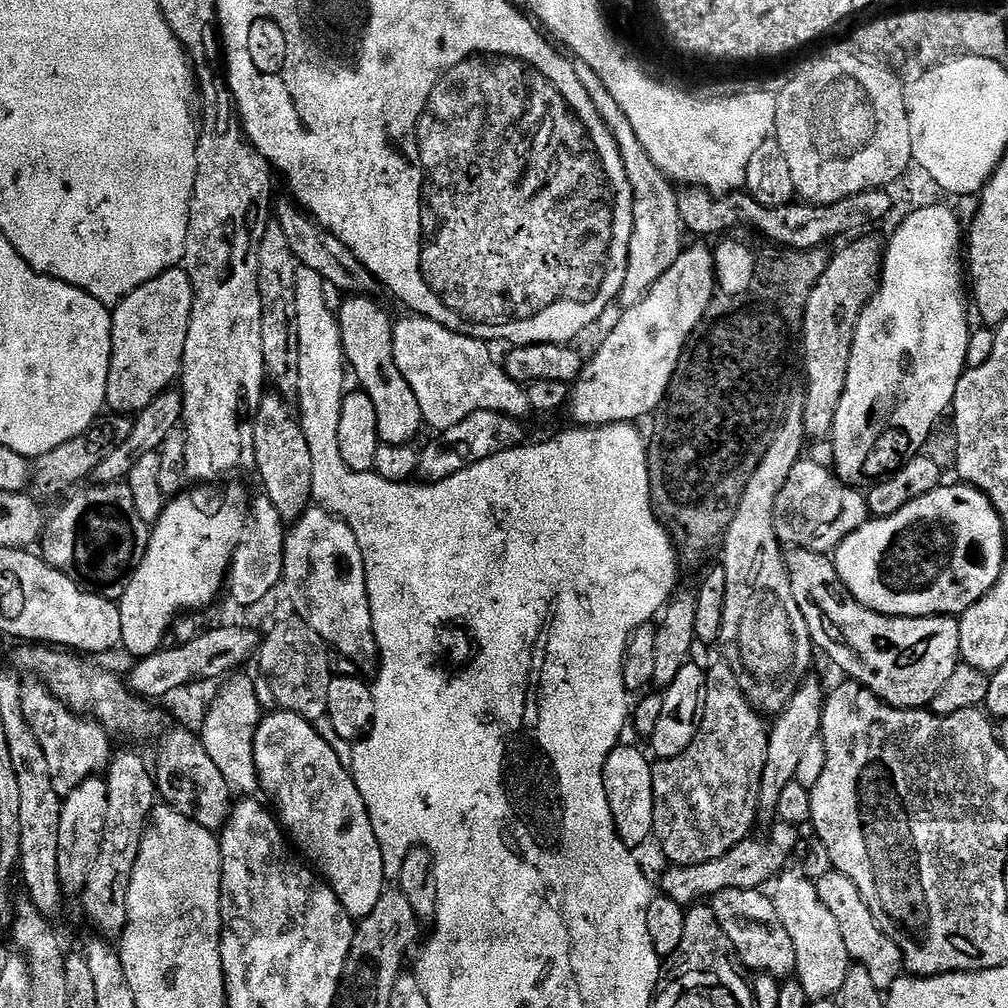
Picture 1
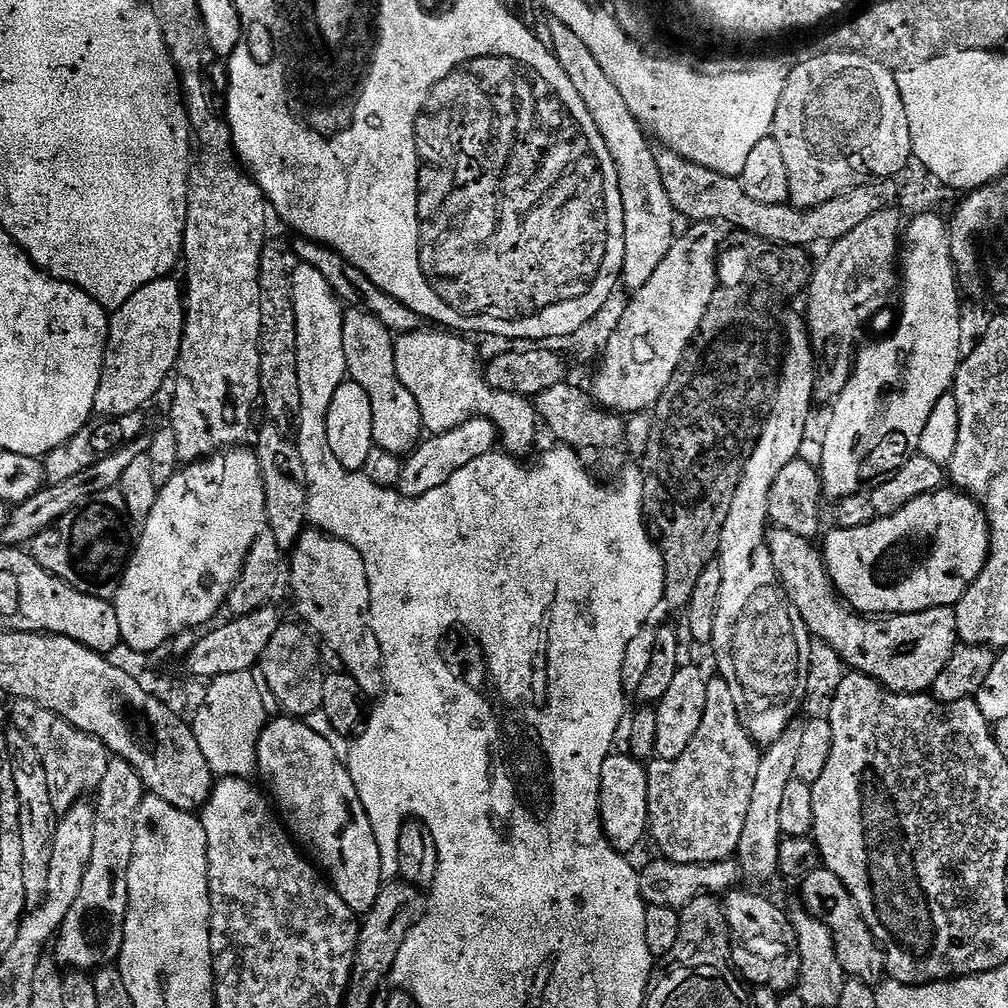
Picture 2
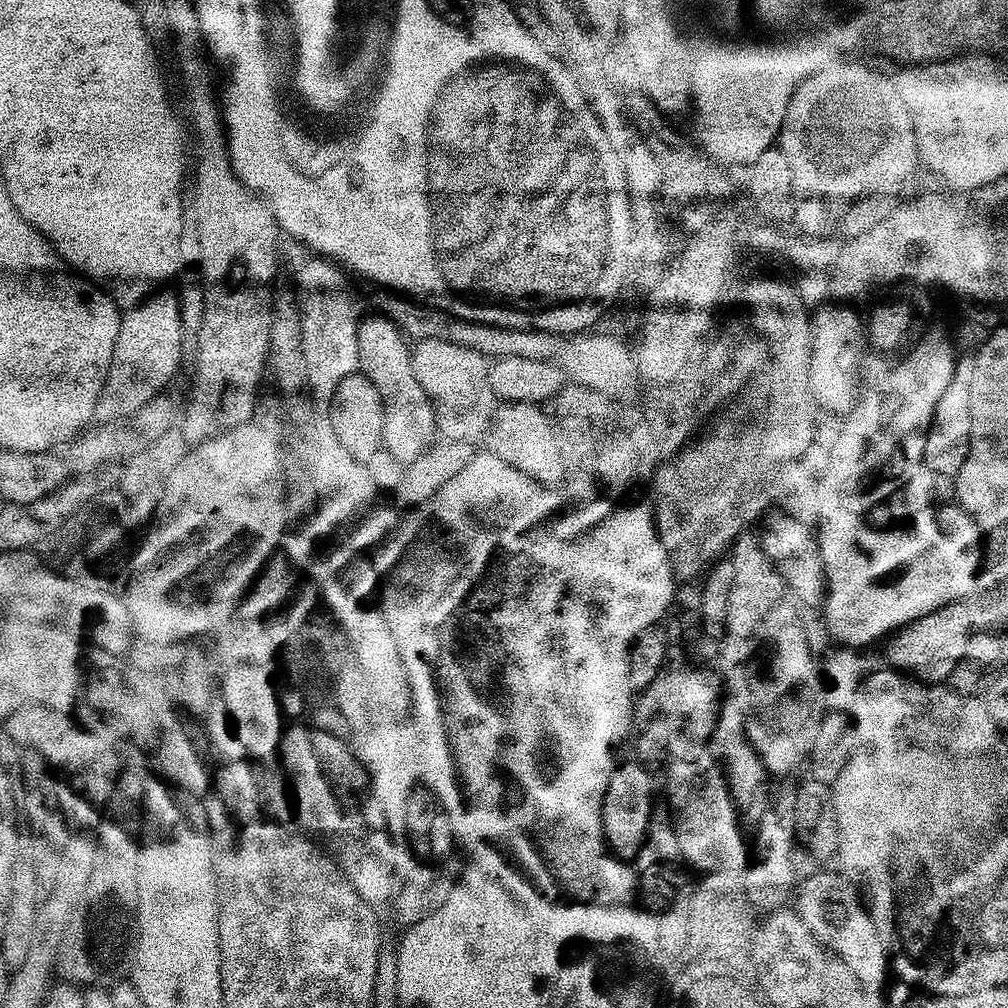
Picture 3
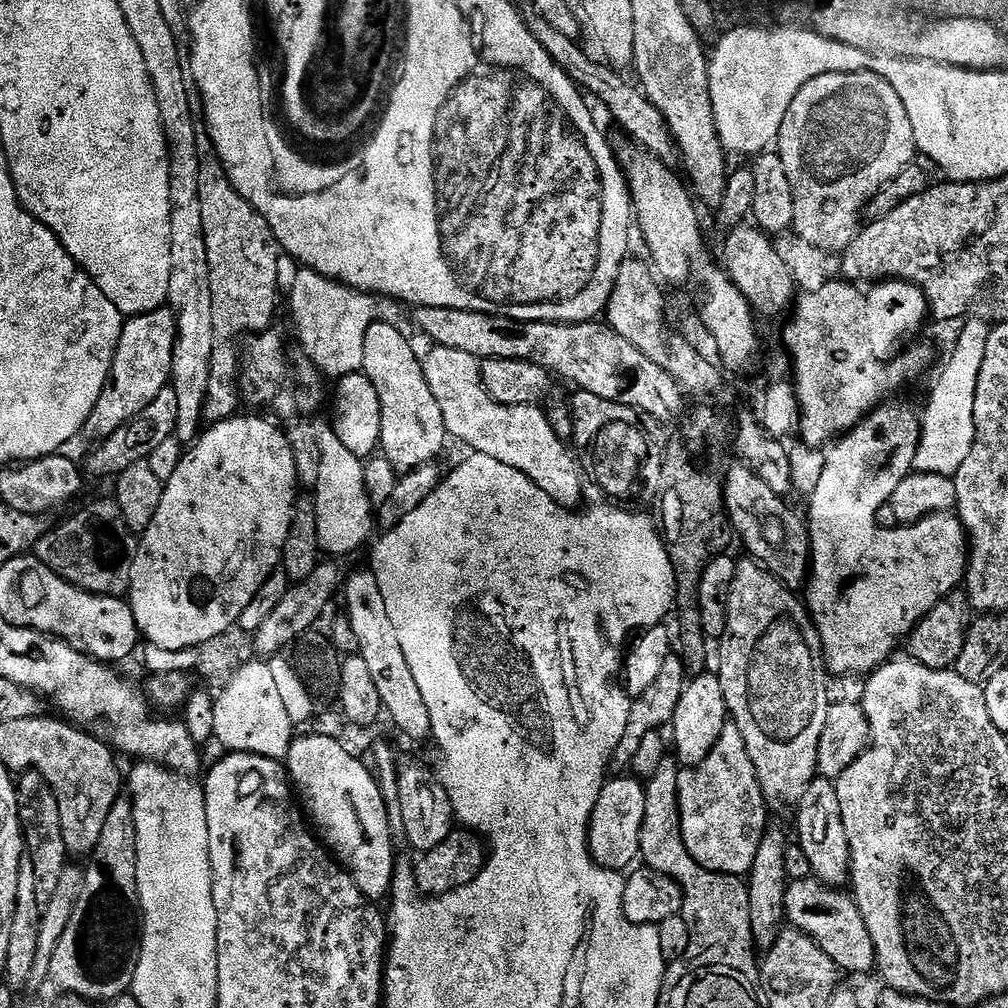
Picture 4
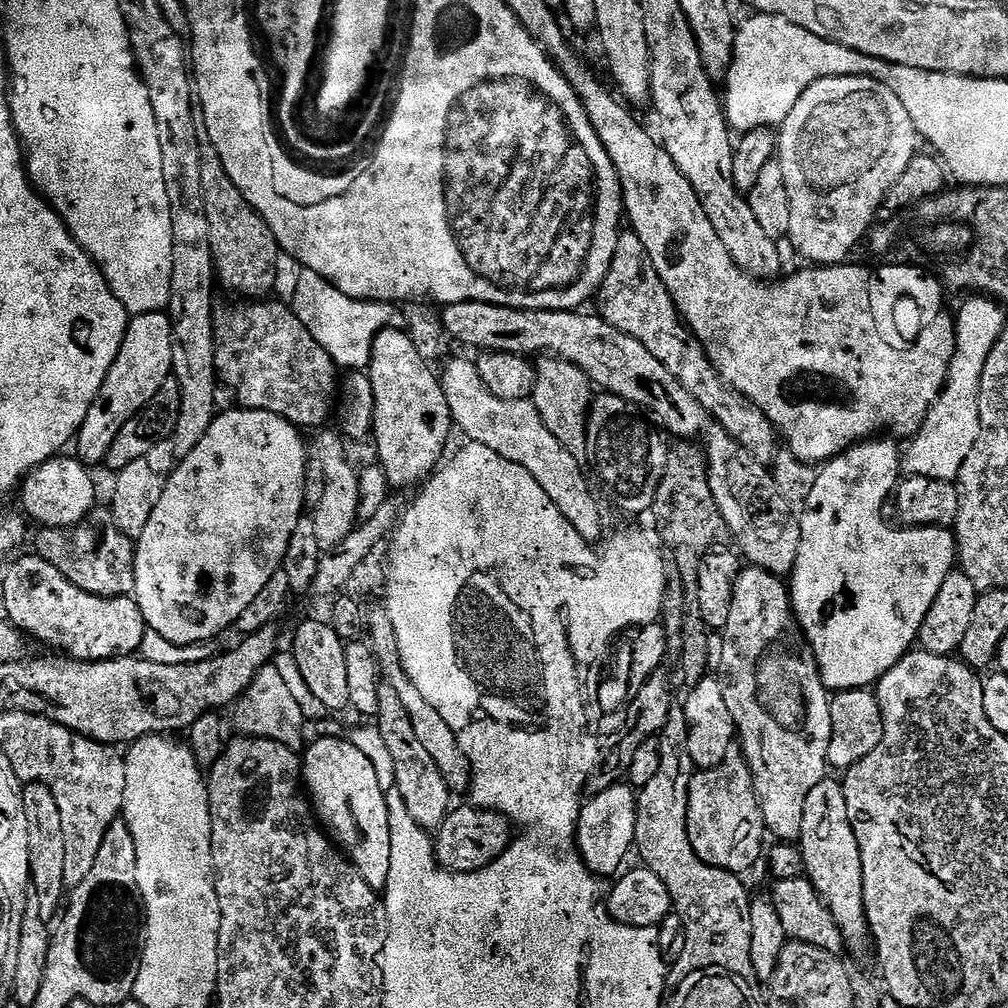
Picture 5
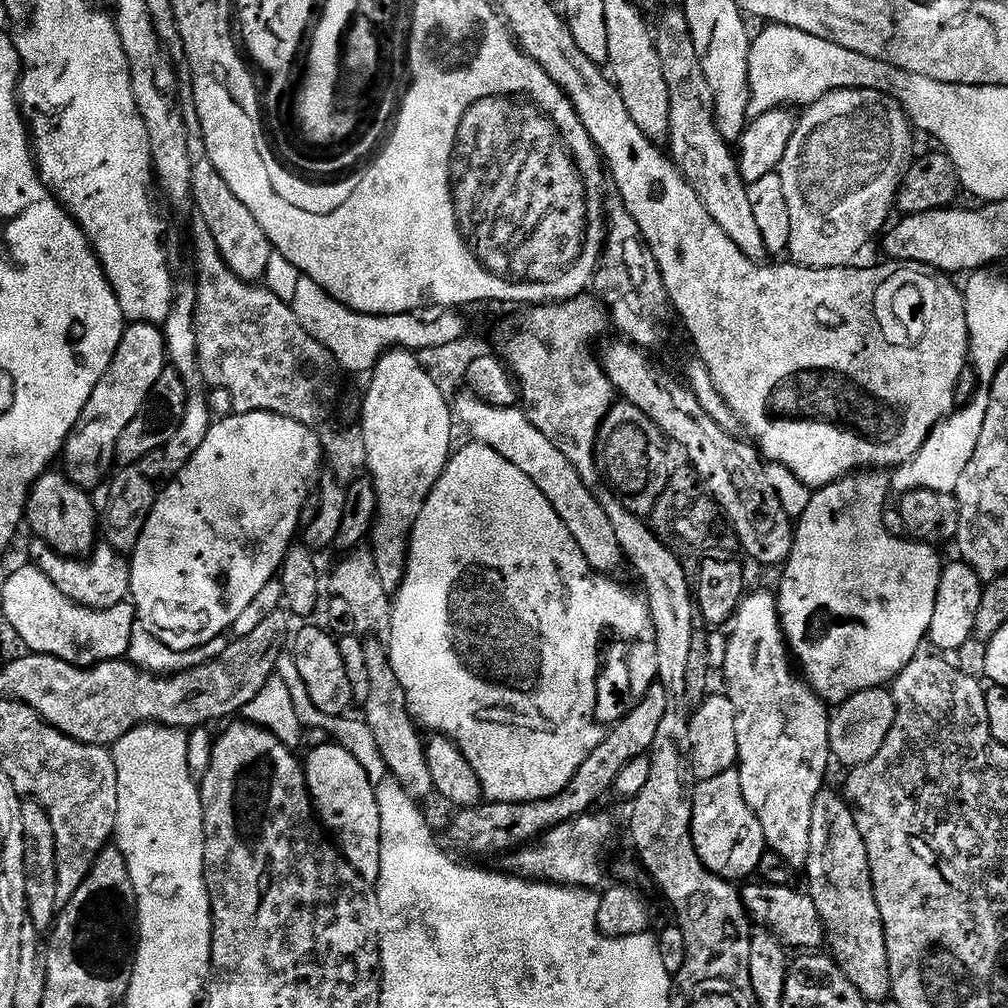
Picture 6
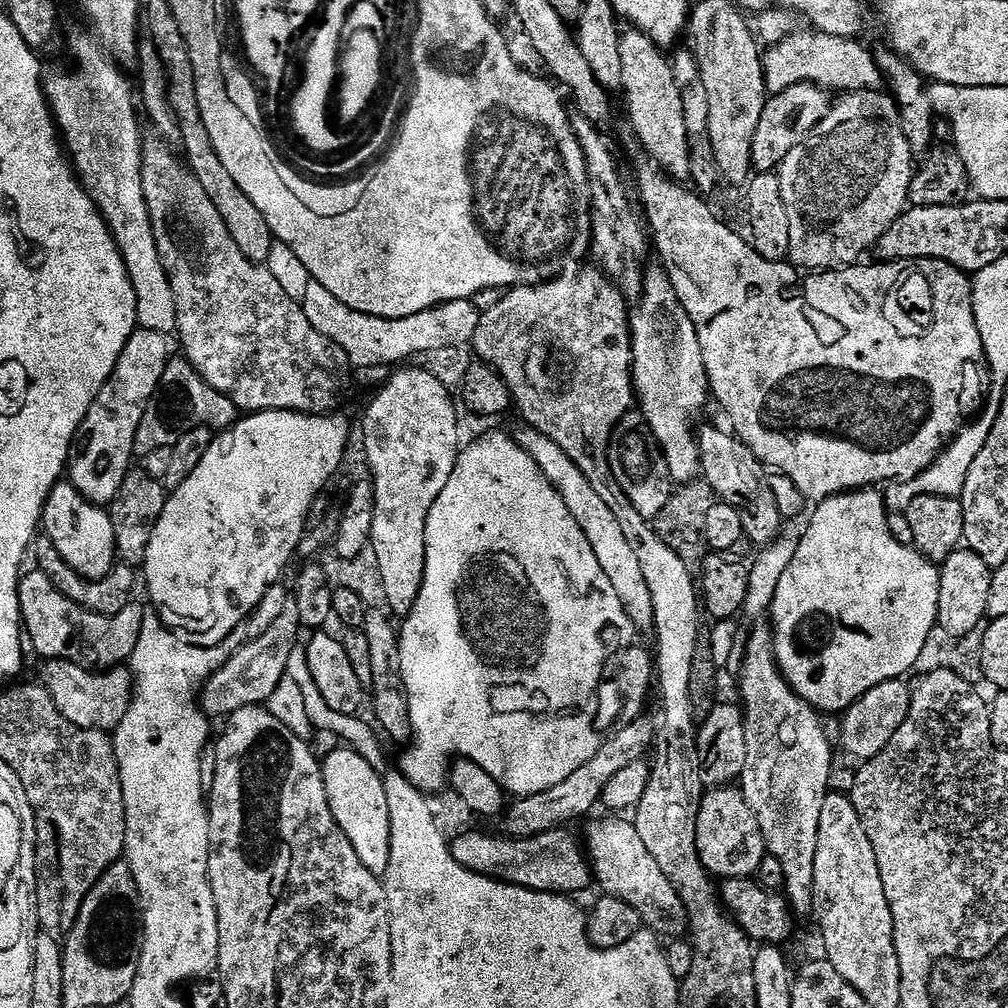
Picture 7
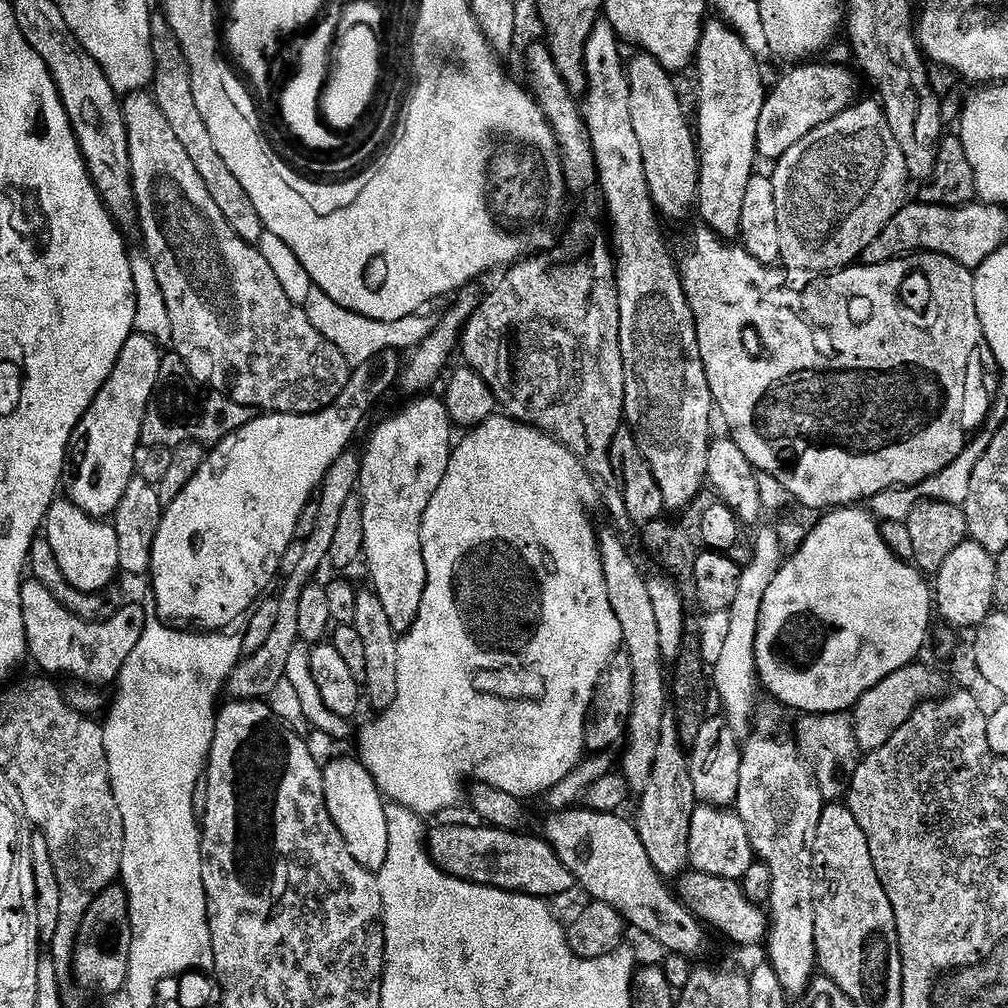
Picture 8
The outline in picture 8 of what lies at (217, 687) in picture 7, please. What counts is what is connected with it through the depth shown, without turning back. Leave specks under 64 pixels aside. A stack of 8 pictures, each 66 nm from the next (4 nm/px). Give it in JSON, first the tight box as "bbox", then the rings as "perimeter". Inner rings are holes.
{"bbox":[226,450,361,700],"perimeter":[[[352,450],[344,452],[338,458],[338,462],[334,462],[334,466],[327,471],[316,502],[319,510],[314,533],[310,534],[310,538],[304,541],[304,558],[301,559],[294,574],[285,577],[282,592],[280,596],[278,595],[280,606],[278,622],[274,622],[274,630],[270,630],[270,638],[266,638],[266,642],[260,648],[255,649],[247,658],[241,659],[240,663],[236,665],[236,669],[230,674],[226,692],[233,700],[264,700],[271,695],[278,682],[281,682],[287,674],[286,666],[288,666],[290,653],[300,640],[298,619],[301,613],[302,592],[308,584],[313,583],[318,570],[327,563],[343,507],[348,498],[355,495],[359,487],[361,457],[357,453],[355,456],[354,453],[355,451]]]}

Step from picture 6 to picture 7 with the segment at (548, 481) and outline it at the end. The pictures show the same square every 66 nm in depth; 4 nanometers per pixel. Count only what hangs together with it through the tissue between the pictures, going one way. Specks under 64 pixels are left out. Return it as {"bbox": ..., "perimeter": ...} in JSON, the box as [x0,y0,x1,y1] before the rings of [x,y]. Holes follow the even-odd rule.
{"bbox":[514,426,654,634],"perimeter":[[[524,426],[521,429],[514,434],[516,443],[532,457],[535,464],[544,472],[544,477],[554,485],[556,492],[566,504],[566,510],[570,510],[574,522],[578,522],[582,534],[586,534],[586,542],[590,542],[590,550],[594,550],[594,558],[598,558],[598,566],[602,566],[602,574],[610,578],[610,586],[614,588],[614,594],[620,599],[633,629],[641,628],[646,634],[651,633],[654,609],[651,605],[649,587],[646,586],[641,565],[629,547],[629,543],[626,542],[621,526],[617,523],[612,511],[587,482],[586,475],[582,474],[578,466],[575,466],[574,462],[566,457],[560,446],[555,445],[550,438],[546,438],[534,428]]]}

